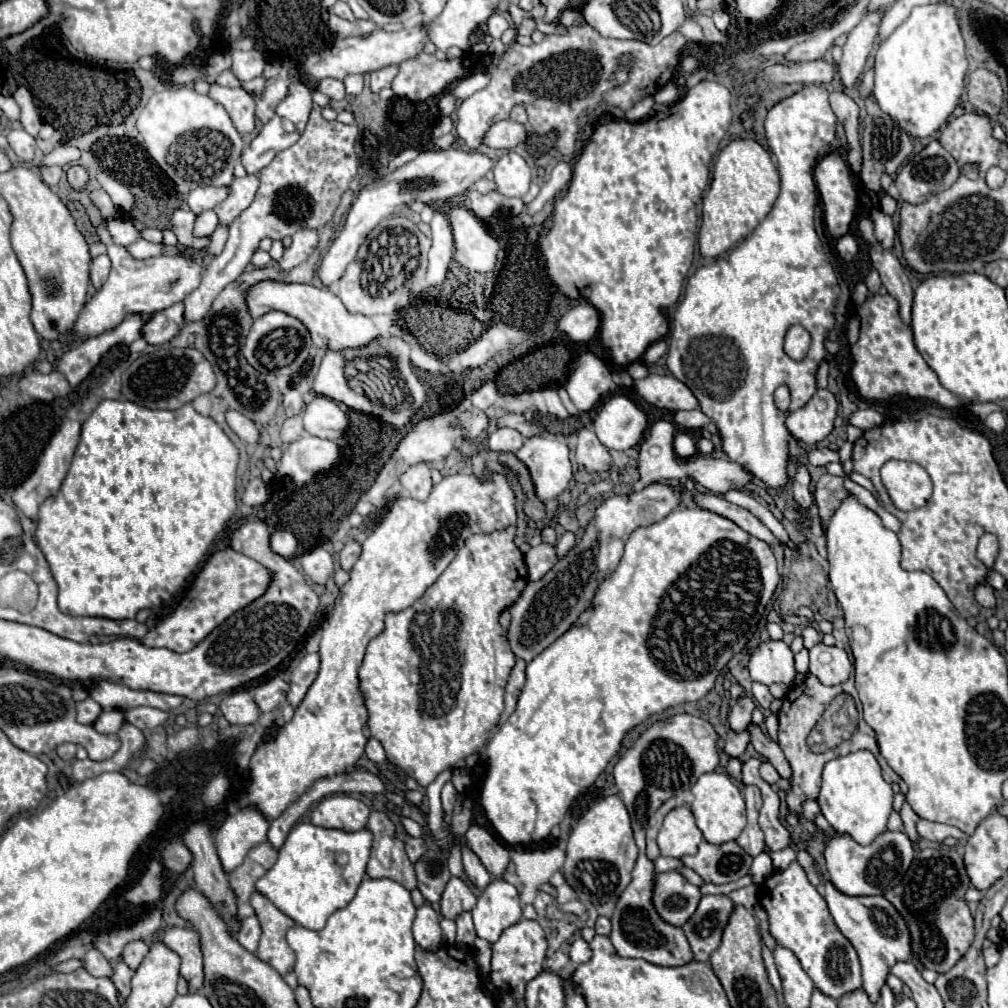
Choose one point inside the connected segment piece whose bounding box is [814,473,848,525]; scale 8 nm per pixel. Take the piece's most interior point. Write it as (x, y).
(830, 489)

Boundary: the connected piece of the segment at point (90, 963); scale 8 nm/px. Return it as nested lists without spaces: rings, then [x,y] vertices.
[[[90,949],[82,957],[82,963],[84,963],[84,969],[94,977],[110,977],[112,975],[112,965],[102,957],[102,953],[98,949]]]

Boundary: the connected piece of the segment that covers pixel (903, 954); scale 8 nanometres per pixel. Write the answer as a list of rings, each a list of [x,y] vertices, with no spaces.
[[[814,863],[814,869],[824,879],[824,885],[826,885],[824,899],[830,907],[830,913],[836,921],[836,927],[854,945],[854,949],[860,957],[864,991],[868,993],[870,1001],[876,1001],[878,993],[880,993],[880,987],[886,983],[886,975],[890,971],[890,965],[894,961],[912,959],[910,957],[910,935],[908,935],[906,923],[902,921],[902,917],[898,917],[898,911],[884,897],[850,897],[850,895],[844,895],[822,873],[818,863]]]

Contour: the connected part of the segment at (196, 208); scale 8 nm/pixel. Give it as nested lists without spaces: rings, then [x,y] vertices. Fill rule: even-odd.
[[[200,187],[196,191],[190,191],[186,197],[186,205],[192,213],[200,215],[208,209],[214,209],[220,201],[226,199],[228,189],[218,189],[218,187]]]

